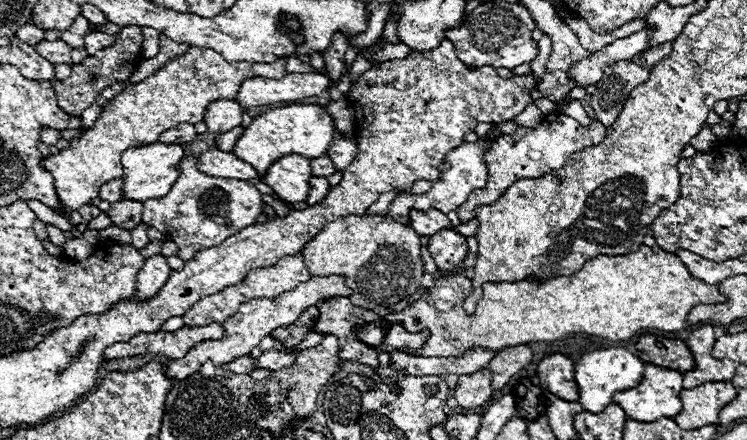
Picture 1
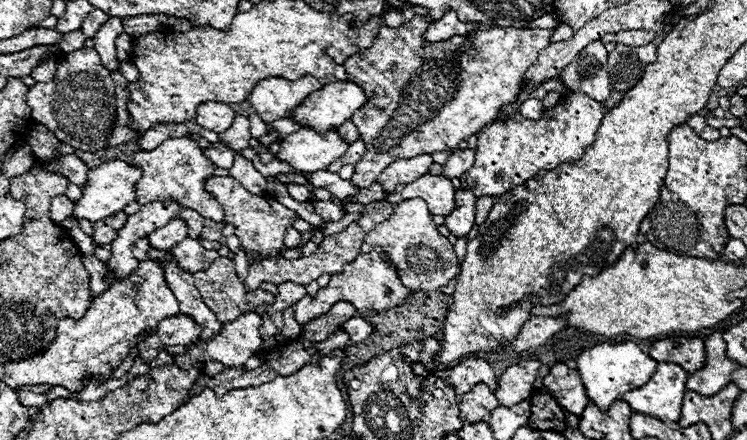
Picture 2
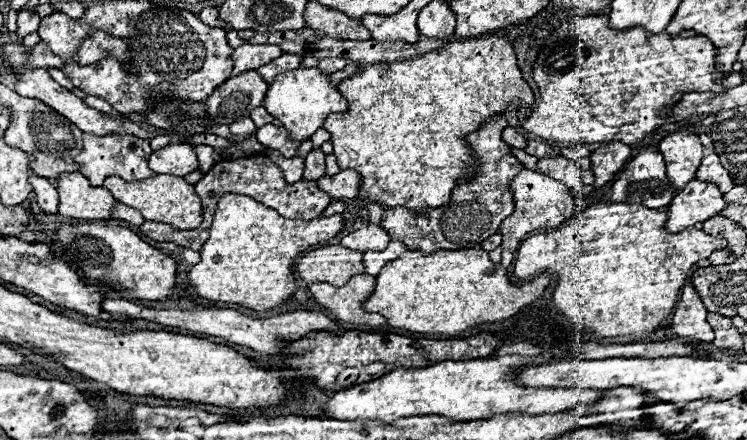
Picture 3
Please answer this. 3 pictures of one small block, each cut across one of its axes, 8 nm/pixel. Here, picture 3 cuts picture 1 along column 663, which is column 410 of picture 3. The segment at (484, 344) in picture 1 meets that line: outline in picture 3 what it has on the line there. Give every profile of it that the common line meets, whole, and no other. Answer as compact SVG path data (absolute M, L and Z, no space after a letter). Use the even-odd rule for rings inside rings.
M410 250L380 270L376 288L362 302L362 308L382 314L390 326L410 332L458 334L518 314L542 296L548 282L550 276L540 274L530 282L512 284L508 272L500 264L490 262L486 250L440 250L428 256Z

